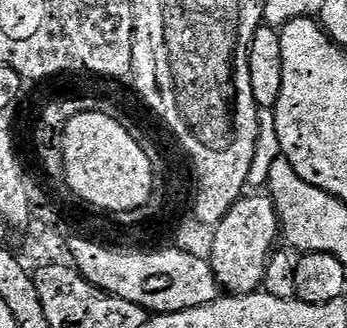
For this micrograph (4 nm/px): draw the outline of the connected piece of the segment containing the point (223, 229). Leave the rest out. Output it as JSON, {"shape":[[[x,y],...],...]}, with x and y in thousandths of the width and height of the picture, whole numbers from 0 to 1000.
{"shape":[[[706,595],[680,616],[680,628],[620,689],[622,726],[611,735],[605,805],[622,866],[648,896],[706,899],[741,890],[772,832],[772,793],[784,784],[784,756],[795,747],[795,720],[813,710],[807,652],[781,598],[723,601]]]}

